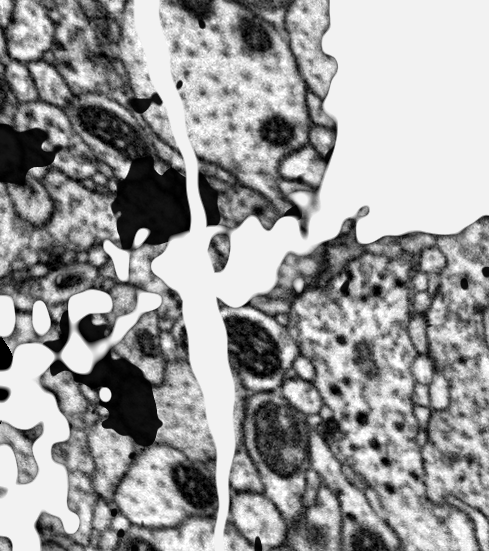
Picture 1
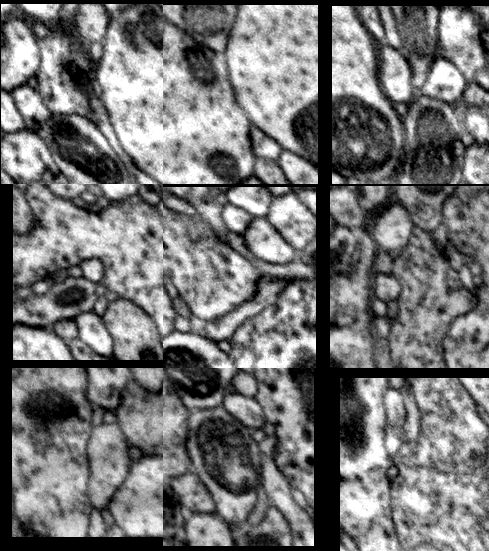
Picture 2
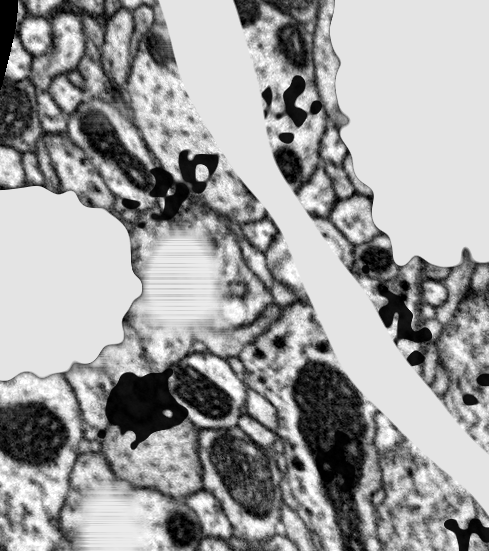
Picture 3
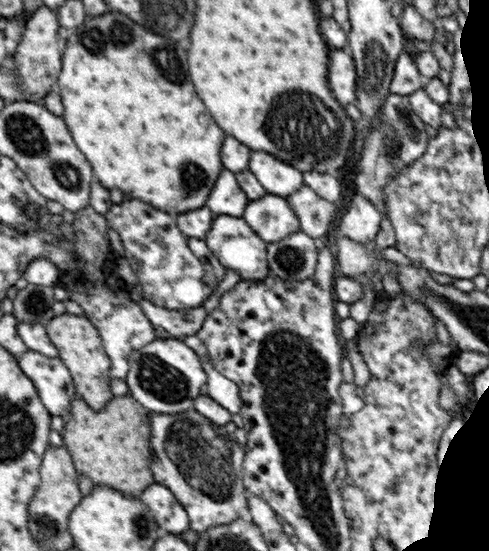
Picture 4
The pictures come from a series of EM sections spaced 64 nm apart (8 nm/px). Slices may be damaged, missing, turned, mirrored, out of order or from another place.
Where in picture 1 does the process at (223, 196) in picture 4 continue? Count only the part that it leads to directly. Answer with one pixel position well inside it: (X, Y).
(307, 165)

